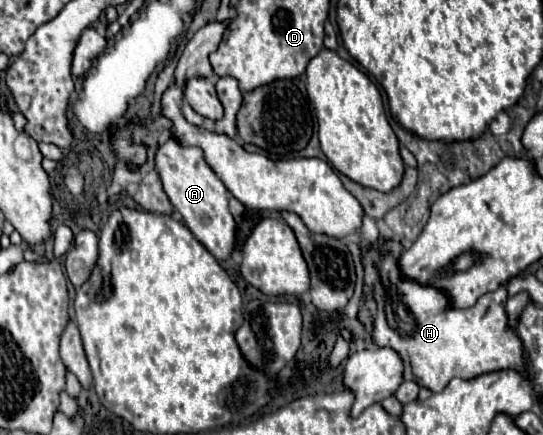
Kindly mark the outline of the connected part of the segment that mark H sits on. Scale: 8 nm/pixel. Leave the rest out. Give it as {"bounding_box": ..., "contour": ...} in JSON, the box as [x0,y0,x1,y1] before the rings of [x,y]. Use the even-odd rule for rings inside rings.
{"bounding_box":[361,239,527,391],"contour":[[[387,239],[379,247],[371,243],[361,251],[361,261],[365,269],[365,291],[373,293],[377,303],[373,339],[379,347],[391,347],[401,355],[405,361],[405,379],[417,381],[419,387],[441,391],[453,377],[473,379],[499,369],[527,373],[521,339],[507,325],[505,285],[479,297],[473,307],[457,309],[443,289],[421,285],[401,273],[399,257],[403,249],[403,243],[395,239]],[[379,249],[387,253],[381,255]]]}

